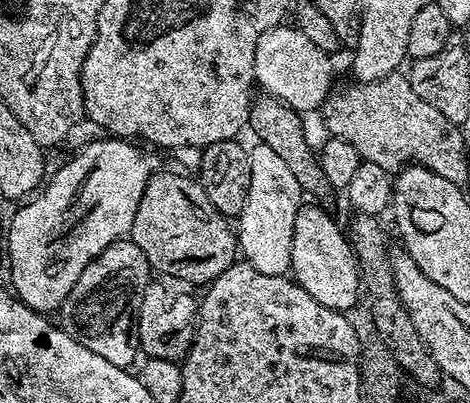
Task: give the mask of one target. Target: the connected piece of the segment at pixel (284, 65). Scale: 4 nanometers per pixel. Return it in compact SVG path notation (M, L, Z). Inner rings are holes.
M286 26L273 27L260 37L256 47L256 65L254 66L254 78L257 86L261 90L263 87L266 90L263 92L267 96L278 99L292 112L307 113L306 111L314 111L317 107L319 110L331 94L330 82L334 79L334 67L330 64L331 56L325 51L316 49L316 45L312 45L312 41L308 41L308 37L304 37L304 33L300 33L297 26Z

